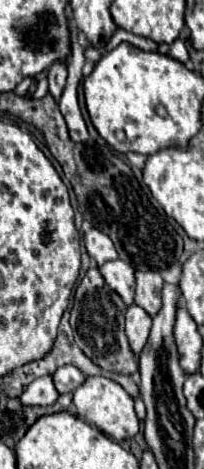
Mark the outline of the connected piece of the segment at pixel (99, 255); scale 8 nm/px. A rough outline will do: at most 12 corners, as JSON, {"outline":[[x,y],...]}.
{"outline":[[97,229],[85,233],[85,247],[99,267],[117,259],[113,241]]}

